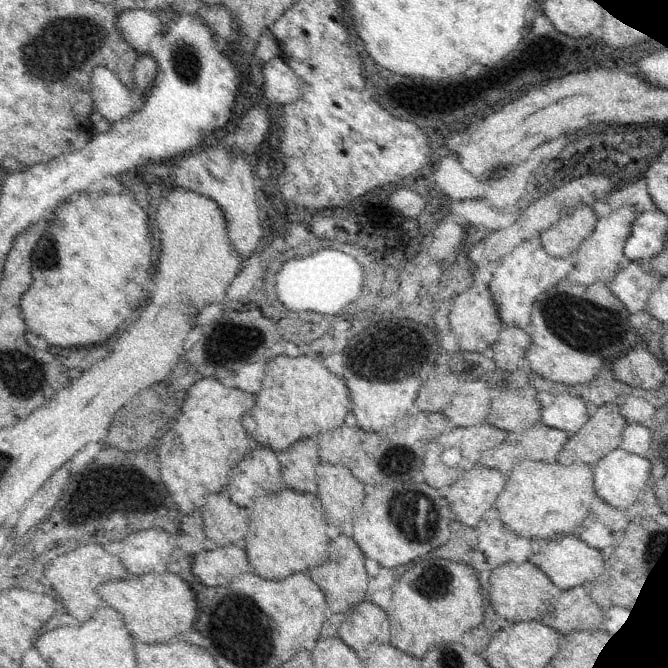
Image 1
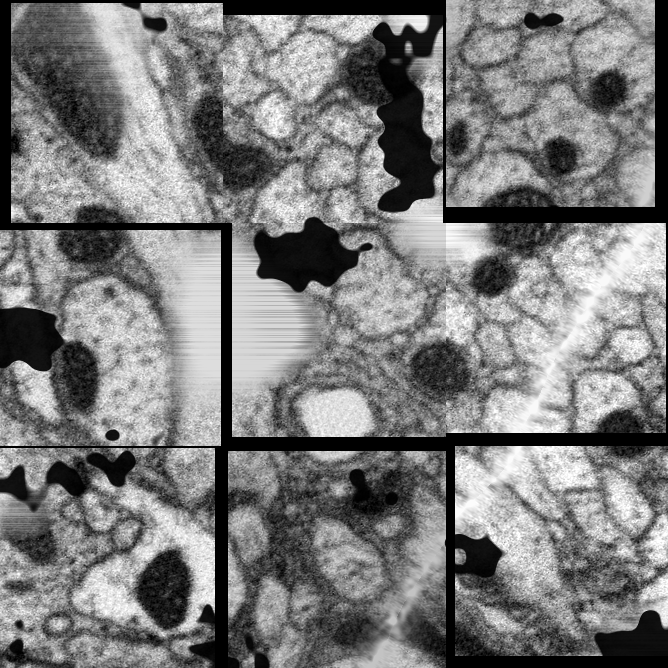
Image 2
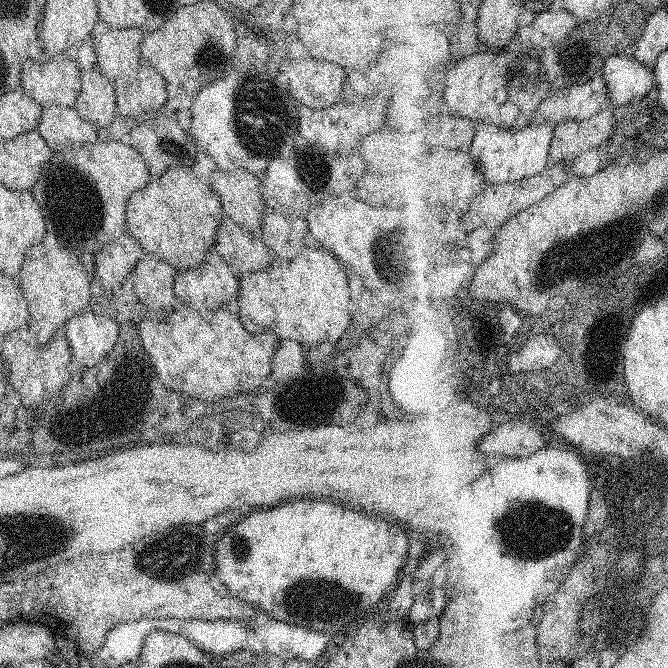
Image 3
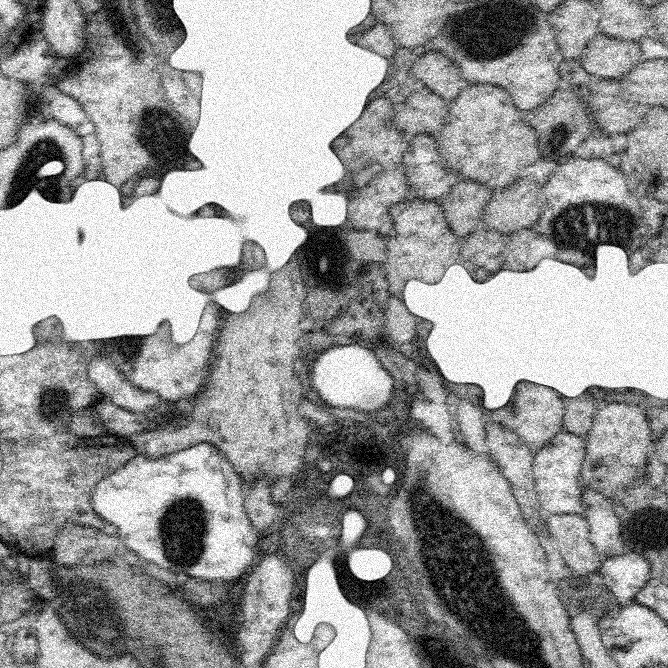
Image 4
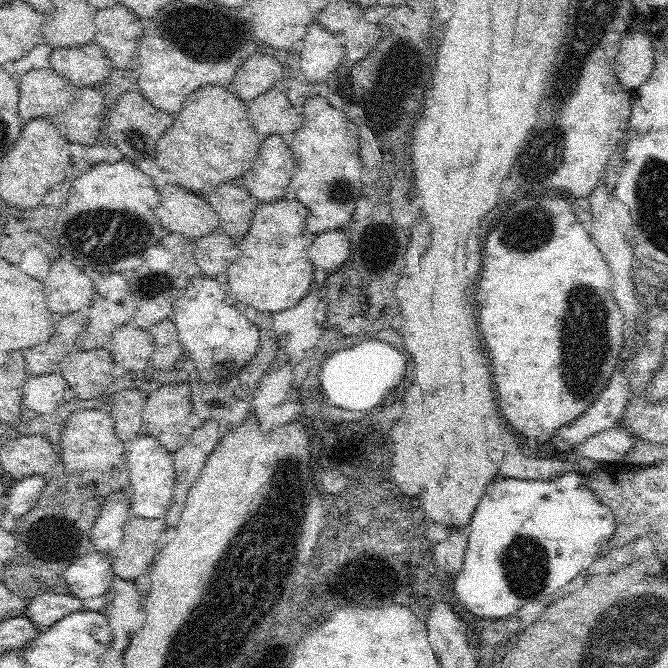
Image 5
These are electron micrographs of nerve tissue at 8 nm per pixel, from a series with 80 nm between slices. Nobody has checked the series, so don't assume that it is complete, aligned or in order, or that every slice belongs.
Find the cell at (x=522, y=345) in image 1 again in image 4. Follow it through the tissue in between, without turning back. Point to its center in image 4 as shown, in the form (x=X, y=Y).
(x=580, y=411)

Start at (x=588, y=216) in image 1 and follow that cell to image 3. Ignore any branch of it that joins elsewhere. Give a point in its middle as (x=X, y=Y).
(x=570, y=140)

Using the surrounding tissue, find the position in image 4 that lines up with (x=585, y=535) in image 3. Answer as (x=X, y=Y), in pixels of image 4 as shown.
(x=179, y=573)

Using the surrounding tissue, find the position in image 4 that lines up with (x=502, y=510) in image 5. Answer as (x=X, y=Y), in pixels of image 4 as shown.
(x=208, y=480)

